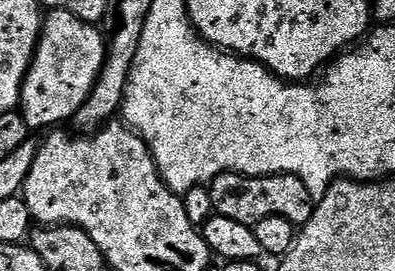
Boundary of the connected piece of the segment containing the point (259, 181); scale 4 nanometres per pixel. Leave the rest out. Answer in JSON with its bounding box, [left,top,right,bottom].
[209,172,317,226]

